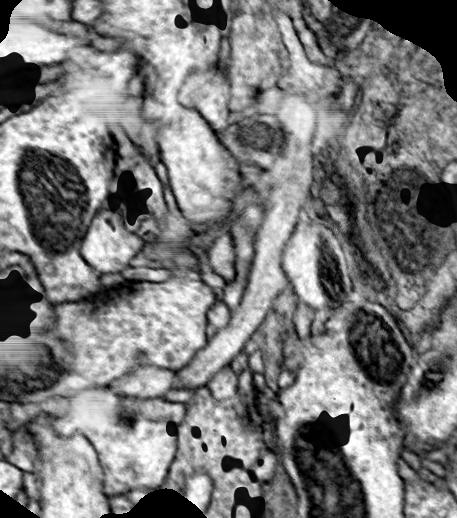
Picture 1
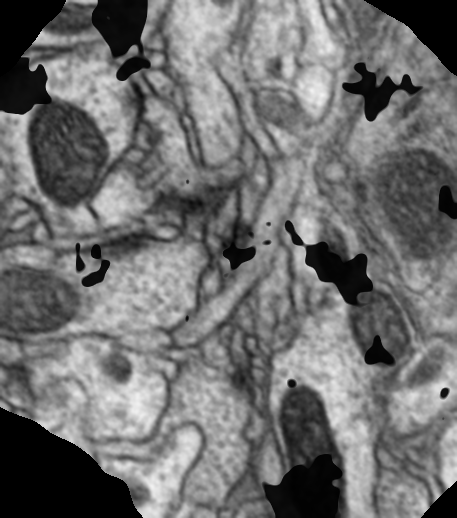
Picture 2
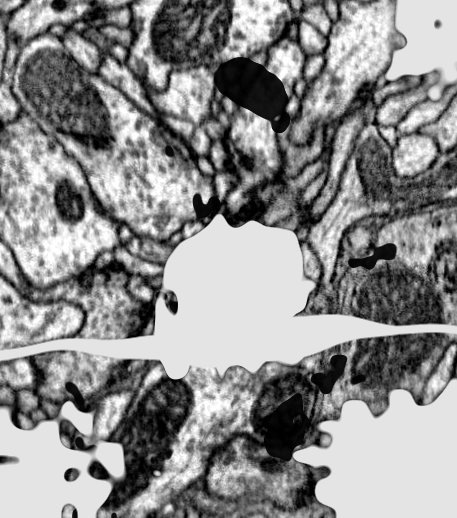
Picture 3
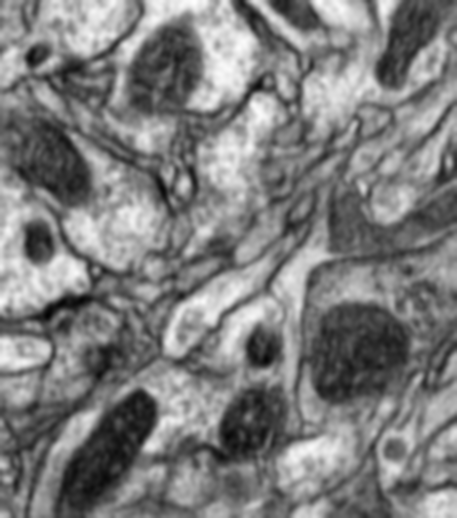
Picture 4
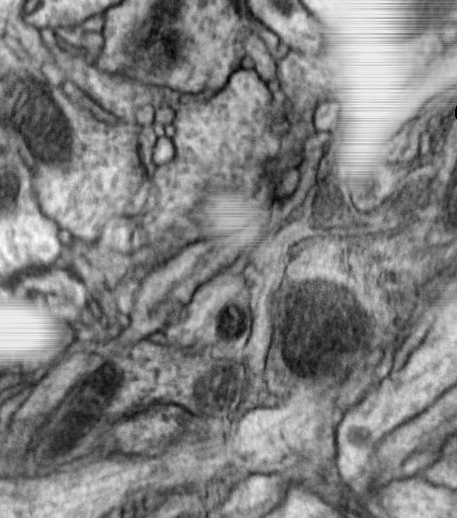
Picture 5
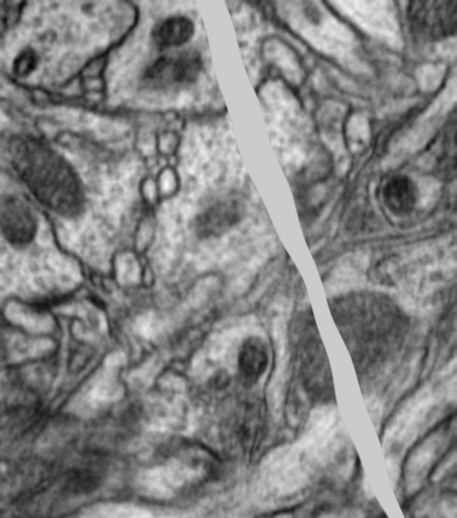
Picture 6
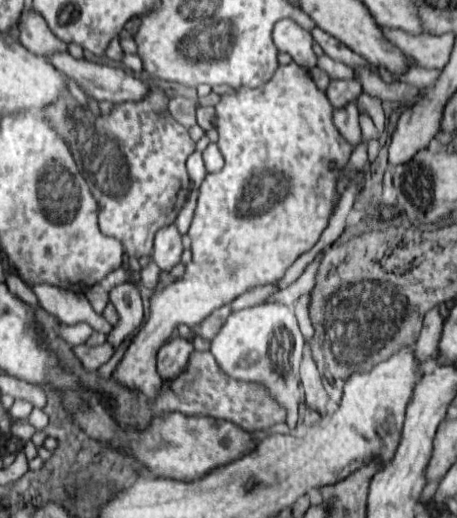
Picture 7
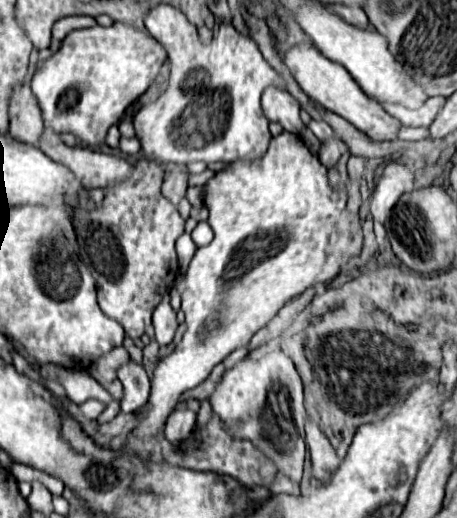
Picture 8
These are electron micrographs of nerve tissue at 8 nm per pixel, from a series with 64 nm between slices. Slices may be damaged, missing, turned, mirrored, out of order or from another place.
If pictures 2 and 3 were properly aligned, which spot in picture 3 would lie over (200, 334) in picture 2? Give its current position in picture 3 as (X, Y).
(153, 257)

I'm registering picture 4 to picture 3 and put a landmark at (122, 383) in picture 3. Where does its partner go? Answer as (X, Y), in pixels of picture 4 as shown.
(89, 401)

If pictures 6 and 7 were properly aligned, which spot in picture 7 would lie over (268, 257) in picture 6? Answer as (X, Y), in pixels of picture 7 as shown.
(303, 240)

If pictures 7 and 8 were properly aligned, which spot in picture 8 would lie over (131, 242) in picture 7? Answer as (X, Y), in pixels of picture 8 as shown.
(131, 321)

